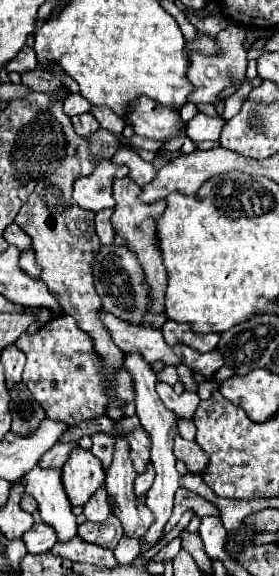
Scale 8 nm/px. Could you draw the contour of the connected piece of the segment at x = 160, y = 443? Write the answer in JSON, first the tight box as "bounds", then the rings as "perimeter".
{"bounds":[125,354,179,544],"perimeter":[[[127,354],[125,358],[125,368],[131,372],[133,382],[135,382],[135,404],[137,404],[137,416],[141,420],[141,426],[147,430],[147,434],[151,436],[151,464],[155,468],[155,480],[153,486],[147,492],[147,508],[153,512],[153,524],[149,526],[143,542],[145,544],[155,544],[161,540],[165,524],[171,518],[173,512],[173,496],[179,488],[179,474],[175,470],[175,456],[173,456],[173,436],[177,434],[177,418],[173,412],[169,412],[163,402],[159,400],[157,392],[155,392],[155,374],[151,370],[151,366],[139,356],[139,354]]]}

